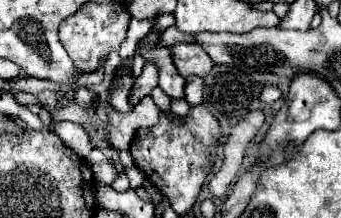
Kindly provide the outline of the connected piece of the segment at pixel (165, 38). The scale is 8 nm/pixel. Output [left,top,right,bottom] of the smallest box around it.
[159,25,196,47]

